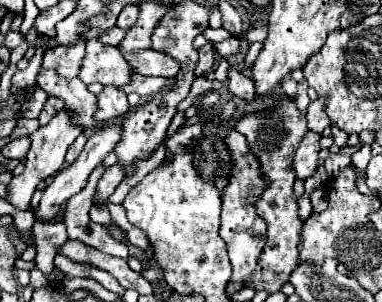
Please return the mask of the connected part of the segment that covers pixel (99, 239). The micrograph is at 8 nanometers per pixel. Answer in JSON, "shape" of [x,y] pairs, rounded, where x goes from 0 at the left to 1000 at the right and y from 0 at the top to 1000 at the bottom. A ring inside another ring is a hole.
{"shape":[[[257,546],[257,560],[246,560],[246,573],[236,579],[236,599],[225,606],[225,626],[215,626],[209,646],[199,646],[178,666],[178,685],[168,699],[168,745],[178,758],[181,791],[251,818],[267,838],[288,838],[298,851],[335,858],[335,844],[340,844],[335,818],[325,805],[293,791],[293,778],[277,765],[277,752],[241,738],[236,712],[230,712],[230,692],[241,685],[241,652],[251,639],[251,606],[262,599],[267,573],[272,573],[272,553]]]}

